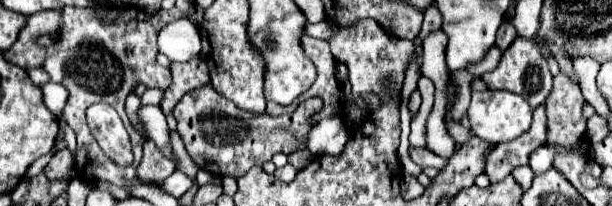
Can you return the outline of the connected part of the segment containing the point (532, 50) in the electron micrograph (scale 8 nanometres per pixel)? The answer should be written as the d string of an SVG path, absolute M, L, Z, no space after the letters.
M517 36L513 40L513 44L503 52L503 58L501 58L499 66L493 72L483 74L481 78L487 84L487 88L515 92L515 94L523 96L533 108L537 108L539 104L543 104L547 100L547 96L551 92L551 80L553 80L551 72L547 68L547 62L539 54L535 42L529 40L529 38L521 38L521 36Z

